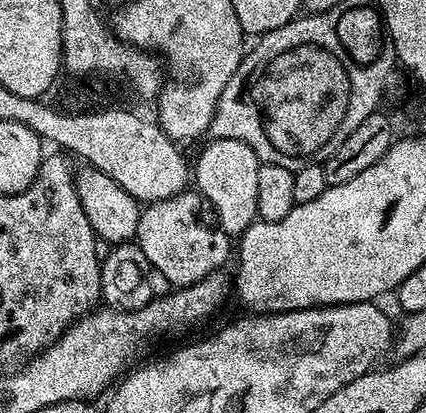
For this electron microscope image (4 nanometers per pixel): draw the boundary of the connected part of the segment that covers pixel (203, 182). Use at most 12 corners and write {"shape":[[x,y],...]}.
{"shape":[[212,138],[195,185],[220,232],[258,220],[259,167],[239,139]]}

